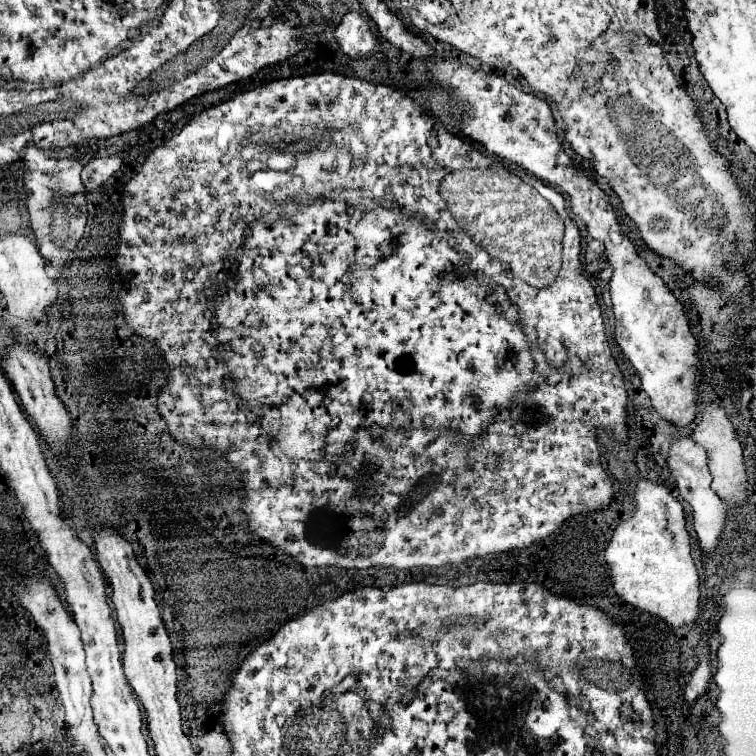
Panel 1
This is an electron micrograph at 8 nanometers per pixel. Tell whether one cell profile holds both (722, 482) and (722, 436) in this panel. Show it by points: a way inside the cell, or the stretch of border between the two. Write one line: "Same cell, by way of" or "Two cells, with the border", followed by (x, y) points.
Same cell, by way of (727, 461)

